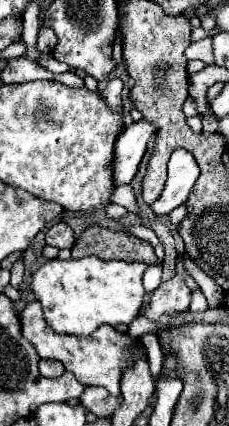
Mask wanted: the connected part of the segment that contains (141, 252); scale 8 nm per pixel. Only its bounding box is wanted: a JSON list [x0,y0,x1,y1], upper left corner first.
[71,227,159,265]

